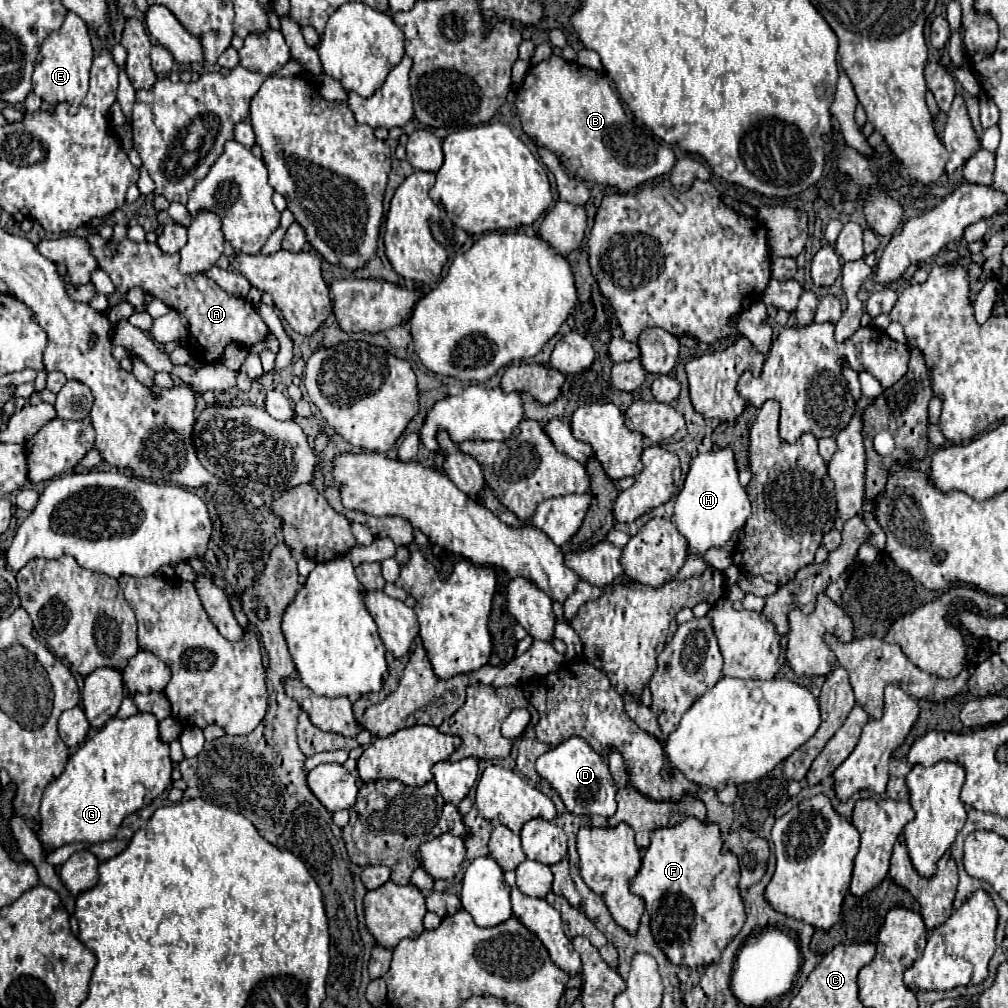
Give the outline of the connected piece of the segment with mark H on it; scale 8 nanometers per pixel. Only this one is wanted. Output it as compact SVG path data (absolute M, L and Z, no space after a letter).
M718 448L714 452L694 456L684 488L676 498L672 516L676 530L688 542L688 552L694 556L704 556L710 548L724 548L732 552L736 546L734 532L746 524L750 514L750 500L738 482L734 452L730 448Z

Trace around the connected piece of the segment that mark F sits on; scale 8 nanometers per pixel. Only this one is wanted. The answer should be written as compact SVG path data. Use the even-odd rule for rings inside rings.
M686 818L682 824L672 828L660 828L652 832L652 842L644 850L642 868L632 880L632 892L644 900L646 912L650 916L650 930L656 944L664 950L672 964L682 964L688 968L710 966L720 960L722 950L728 942L742 930L746 920L744 904L738 892L740 866L732 852L722 852L722 840L718 824L698 822L696 818Z

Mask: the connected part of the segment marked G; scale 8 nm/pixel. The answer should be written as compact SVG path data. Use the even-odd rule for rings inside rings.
M152 714L110 720L68 758L64 772L46 786L36 830L44 852L74 842L112 840L128 814L148 806L172 784L170 772L170 750L160 740L158 720Z

